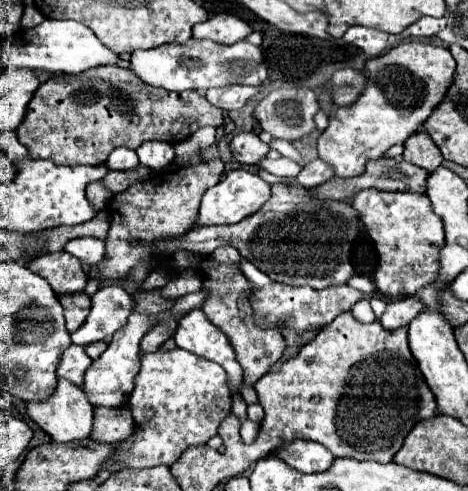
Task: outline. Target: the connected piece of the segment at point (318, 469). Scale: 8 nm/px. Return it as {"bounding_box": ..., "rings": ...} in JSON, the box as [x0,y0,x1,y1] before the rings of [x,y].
{"bounding_box":[276,439,334,473],"rings":[[[302,439],[286,445],[276,455],[302,473],[324,473],[334,459],[334,455],[324,445]]]}

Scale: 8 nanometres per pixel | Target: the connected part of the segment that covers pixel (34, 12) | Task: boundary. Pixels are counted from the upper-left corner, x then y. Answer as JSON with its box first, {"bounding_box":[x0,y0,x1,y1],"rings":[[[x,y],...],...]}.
{"bounding_box":[22,7,44,27],"rings":[[[26,7],[24,9],[24,17],[22,17],[22,27],[36,27],[38,23],[42,23],[44,21],[44,17],[42,17],[42,13],[36,9],[36,7]]]}

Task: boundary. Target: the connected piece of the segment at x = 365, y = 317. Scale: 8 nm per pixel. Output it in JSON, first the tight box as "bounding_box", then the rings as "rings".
{"bounding_box":[350,299,376,323],"rings":[[[360,299],[360,301],[350,309],[350,313],[352,313],[358,321],[362,321],[362,323],[372,323],[372,321],[376,319],[376,315],[374,315],[368,299]]]}

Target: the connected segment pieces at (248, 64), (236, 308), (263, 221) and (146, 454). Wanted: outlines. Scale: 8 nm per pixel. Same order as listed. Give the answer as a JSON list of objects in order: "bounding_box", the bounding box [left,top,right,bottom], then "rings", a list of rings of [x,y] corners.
[{"bounding_box":[130,39,266,91],"rings":[[[190,39],[182,45],[166,43],[154,49],[140,49],[132,53],[130,69],[148,85],[162,87],[166,91],[206,91],[210,87],[226,85],[260,85],[266,79],[266,67],[262,63],[262,51],[248,41],[234,45],[220,45],[214,41]]]},{"bounding_box":[202,265,286,385],"rings":[[[220,265],[206,269],[202,273],[202,279],[204,279],[204,289],[208,289],[210,293],[202,311],[206,313],[208,321],[212,321],[234,347],[236,361],[244,369],[244,383],[254,385],[254,381],[266,375],[268,369],[282,357],[282,351],[286,347],[282,333],[278,329],[258,329],[254,325],[252,309],[248,305],[248,295],[254,287],[244,279],[238,265]]]},{"bounding_box":[158,183,360,289],"rings":[[[274,183],[272,197],[264,203],[260,213],[236,225],[198,227],[184,237],[176,237],[176,241],[162,241],[158,247],[168,253],[186,249],[198,255],[210,255],[222,245],[232,245],[272,281],[292,287],[308,285],[312,289],[326,289],[344,285],[354,277],[350,253],[360,229],[360,215],[350,203],[318,199],[300,183]]]},{"bounding_box":[104,347,232,469],"rings":[[[180,347],[142,355],[140,373],[134,383],[130,411],[136,421],[136,429],[120,445],[116,457],[112,457],[104,469],[116,469],[116,465],[134,469],[156,465],[170,467],[186,447],[206,445],[230,413],[232,395],[226,371],[218,363],[202,359]]]}]

